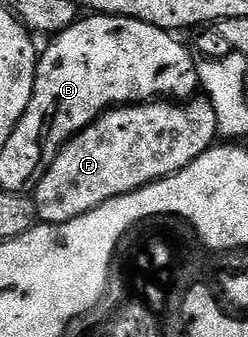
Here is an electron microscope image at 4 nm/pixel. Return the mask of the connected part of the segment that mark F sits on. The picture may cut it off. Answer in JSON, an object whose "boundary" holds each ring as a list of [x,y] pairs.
{"boundary":[[[202,95],[182,103],[171,99],[156,99],[108,108],[91,125],[86,125],[82,131],[68,139],[59,148],[59,152],[50,158],[49,164],[34,182],[36,218],[44,225],[69,223],[101,207],[101,203],[109,199],[137,191],[163,177],[172,177],[174,173],[189,167],[193,159],[197,159],[206,149],[216,144],[216,127],[217,117],[213,107]]]}

